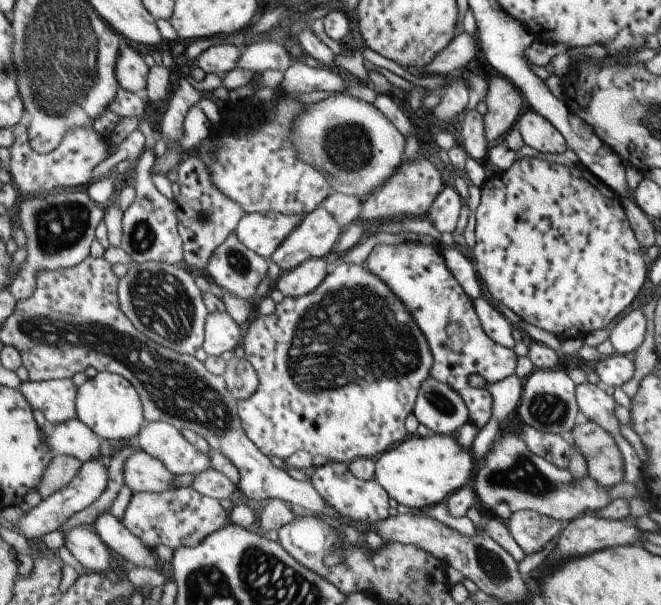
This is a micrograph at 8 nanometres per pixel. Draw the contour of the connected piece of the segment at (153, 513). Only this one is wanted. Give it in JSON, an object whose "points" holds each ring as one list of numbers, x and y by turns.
{"points":[[179,487,162,493,133,492,122,521,151,550,159,544,177,550,183,545,196,547,214,532,225,528,229,524,229,514,218,499,203,496,193,487]]}

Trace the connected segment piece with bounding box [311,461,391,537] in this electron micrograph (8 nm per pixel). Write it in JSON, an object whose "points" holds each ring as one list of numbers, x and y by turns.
{"points":[[327,462,325,466,318,467,311,477,315,488,321,493,321,498,347,522,347,526,355,528,361,537,369,531,375,531,377,526,389,518,391,510,391,496,377,480,364,481,357,478,348,463]]}

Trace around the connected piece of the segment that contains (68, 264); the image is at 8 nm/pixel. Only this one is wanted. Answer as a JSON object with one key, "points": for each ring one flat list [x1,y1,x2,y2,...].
{"points":[[66,189,55,193,45,193,36,197,21,197,18,205,18,225,23,228,27,238,27,257,21,265,21,270,11,281,9,290,19,301,27,300,36,291,36,276,41,271,71,268,89,257,91,246,95,242,95,230,103,222,104,208,89,196,87,189]]}

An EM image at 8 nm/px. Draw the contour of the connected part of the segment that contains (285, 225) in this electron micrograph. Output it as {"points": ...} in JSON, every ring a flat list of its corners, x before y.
{"points":[[275,211,247,213,233,233,246,247,270,259,281,243,301,226,305,217,305,215,286,215]]}

